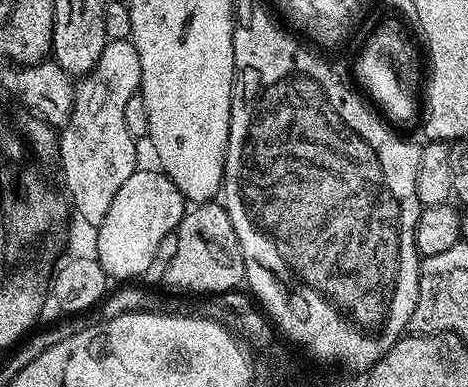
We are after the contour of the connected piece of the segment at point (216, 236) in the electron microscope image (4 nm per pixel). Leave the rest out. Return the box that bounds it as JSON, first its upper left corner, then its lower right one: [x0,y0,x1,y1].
[162,201,244,296]

